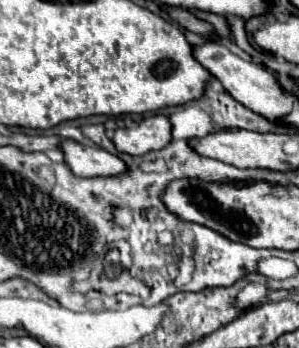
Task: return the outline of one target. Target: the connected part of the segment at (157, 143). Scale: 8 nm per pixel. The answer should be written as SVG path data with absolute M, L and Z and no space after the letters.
M164 115L144 117L142 121L134 121L122 129L114 131L114 147L120 153L142 157L148 151L162 149L170 143L172 125Z

